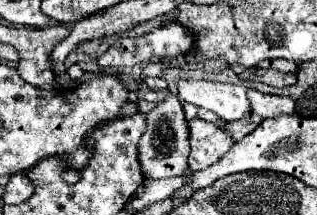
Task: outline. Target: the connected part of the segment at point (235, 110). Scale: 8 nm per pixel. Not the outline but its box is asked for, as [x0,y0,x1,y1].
[179,80,251,120]

